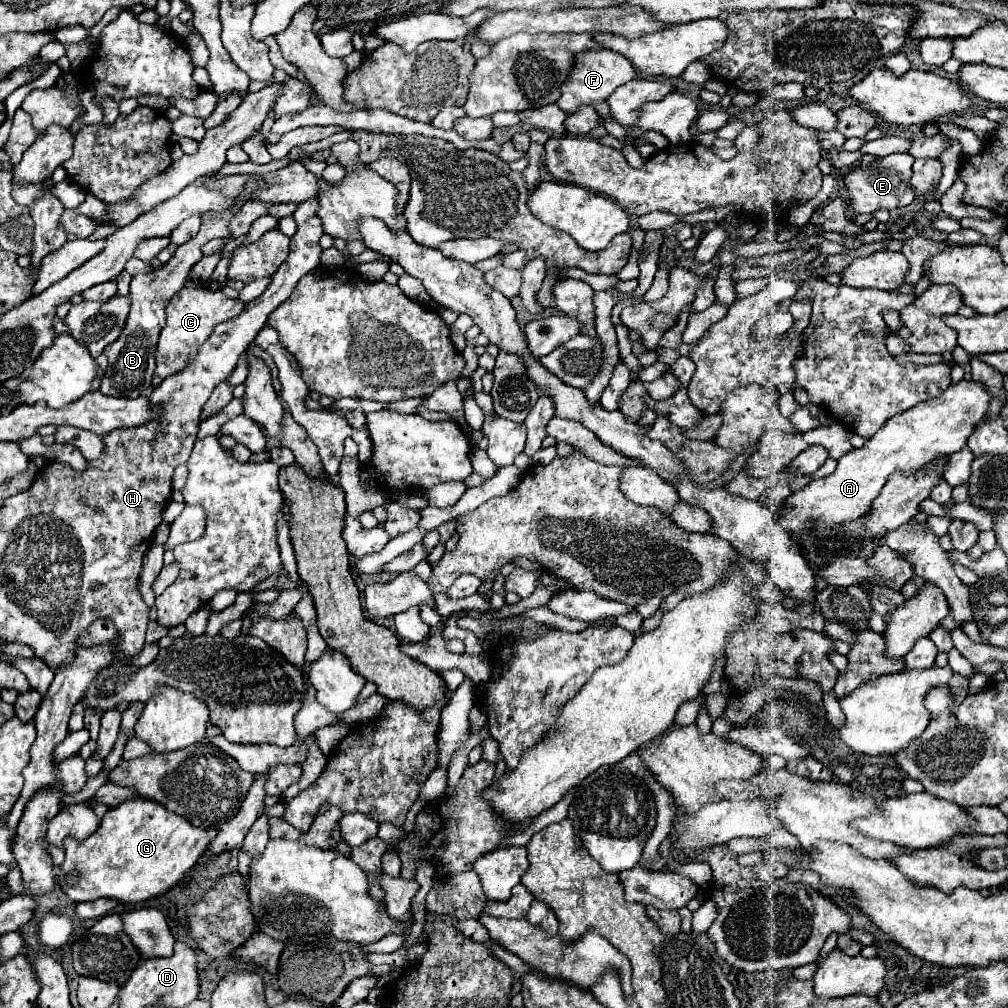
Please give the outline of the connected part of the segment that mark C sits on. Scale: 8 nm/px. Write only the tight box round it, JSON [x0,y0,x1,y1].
[152,285,244,387]

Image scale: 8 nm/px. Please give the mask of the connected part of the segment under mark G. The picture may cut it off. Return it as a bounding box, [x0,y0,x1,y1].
[56,797,216,905]

